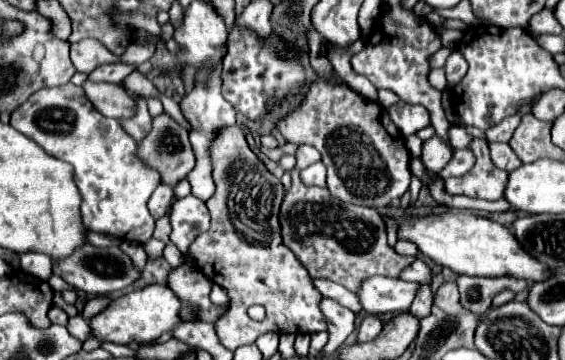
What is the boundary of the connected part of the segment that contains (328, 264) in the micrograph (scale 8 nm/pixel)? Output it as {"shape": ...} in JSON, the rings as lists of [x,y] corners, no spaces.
{"shape":[[[297,167],[291,169],[291,181],[291,189],[285,193],[279,211],[281,237],[283,245],[295,253],[311,277],[331,279],[355,293],[363,279],[371,275],[399,277],[415,261],[413,257],[397,255],[387,245],[385,219],[375,209],[343,203],[327,189],[303,185]]]}

